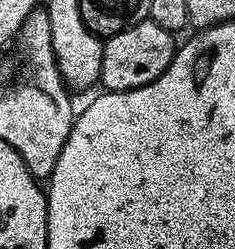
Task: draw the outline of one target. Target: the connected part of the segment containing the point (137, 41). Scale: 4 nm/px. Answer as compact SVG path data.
M144 21L128 28L124 32L116 32L112 37L102 42L102 59L100 60L100 86L103 91L131 90L140 88L144 84L152 84L172 64L176 49L175 35L171 31L160 28L160 24L152 21Z

